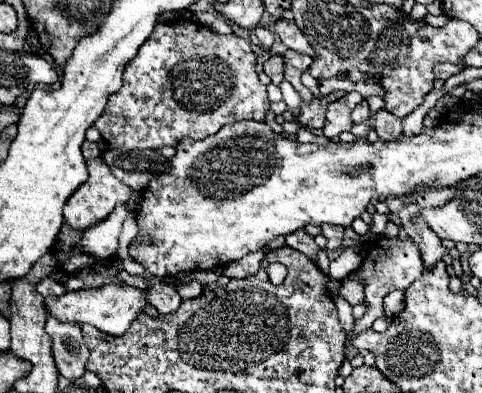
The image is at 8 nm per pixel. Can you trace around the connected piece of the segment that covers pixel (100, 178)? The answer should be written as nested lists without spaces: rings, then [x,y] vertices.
[[[102,158],[88,160],[88,170],[90,170],[90,178],[64,204],[64,220],[76,230],[88,230],[88,228],[100,224],[102,220],[108,218],[108,214],[114,210],[114,206],[118,202],[128,202],[132,198],[132,194],[134,194],[126,184],[122,184],[110,172],[110,168],[102,162]]]

